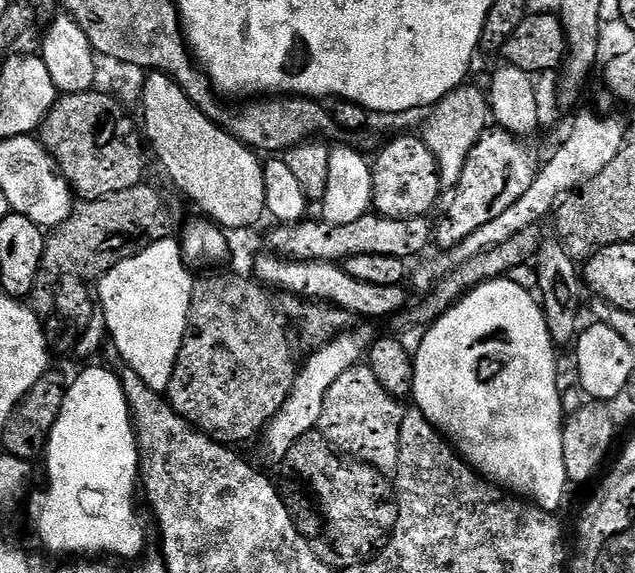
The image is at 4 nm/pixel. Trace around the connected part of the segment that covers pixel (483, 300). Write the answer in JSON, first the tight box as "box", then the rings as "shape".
{"box":[411,277,569,513],"shape":[[[508,277],[487,280],[485,283],[478,284],[478,286],[474,287],[472,291],[469,291],[462,296],[457,303],[454,303],[453,306],[449,308],[445,315],[439,316],[439,318],[435,320],[433,324],[429,325],[424,334],[422,344],[417,347],[415,354],[412,356],[413,387],[411,399],[413,399],[412,402],[415,404],[415,406],[417,406],[417,408],[419,408],[419,410],[425,414],[429,424],[432,425],[432,427],[437,428],[437,430],[445,436],[446,440],[454,441],[453,439],[457,439],[457,443],[455,442],[455,450],[457,454],[460,455],[461,458],[464,459],[465,462],[468,463],[478,475],[481,475],[484,479],[489,480],[490,483],[497,484],[498,487],[504,489],[506,492],[512,493],[514,496],[524,497],[526,500],[528,500],[528,502],[534,503],[536,507],[541,507],[543,510],[550,513],[560,512],[559,509],[561,507],[561,502],[563,502],[565,499],[565,487],[567,488],[567,484],[569,483],[569,478],[567,477],[565,466],[563,465],[563,433],[561,432],[563,426],[563,412],[561,409],[562,388],[560,386],[557,387],[557,355],[555,352],[553,352],[553,350],[555,350],[555,344],[553,342],[553,338],[551,337],[551,333],[549,332],[547,321],[545,320],[545,312],[542,304],[535,298],[534,292],[523,289],[519,285],[515,285],[515,281]]]}

